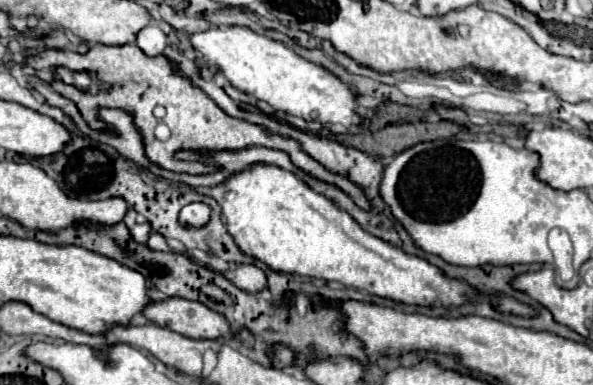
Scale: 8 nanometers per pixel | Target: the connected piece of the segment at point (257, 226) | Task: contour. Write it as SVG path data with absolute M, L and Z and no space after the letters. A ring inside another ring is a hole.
M250 165L234 173L228 183L200 187L198 191L220 203L228 233L236 245L274 271L338 281L344 287L356 287L408 305L462 305L474 297L474 291L466 283L448 279L428 261L372 237L330 199L276 165Z

